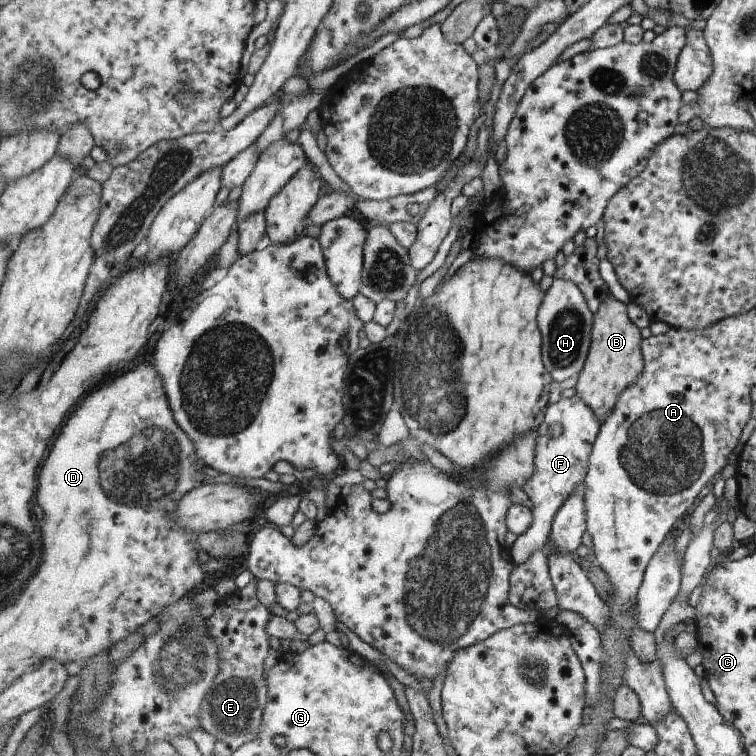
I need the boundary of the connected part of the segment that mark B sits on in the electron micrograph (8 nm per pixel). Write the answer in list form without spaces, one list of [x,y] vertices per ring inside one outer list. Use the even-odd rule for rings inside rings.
[[[609,295],[604,304],[594,314],[592,345],[588,352],[584,369],[578,376],[575,389],[577,393],[594,410],[602,424],[613,412],[621,393],[633,386],[645,368],[642,352],[641,330],[631,322],[627,314],[627,305]]]

